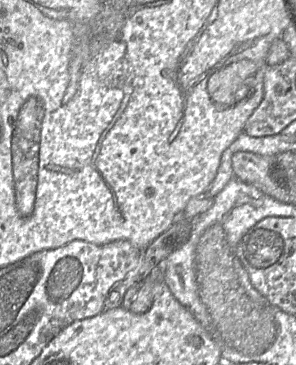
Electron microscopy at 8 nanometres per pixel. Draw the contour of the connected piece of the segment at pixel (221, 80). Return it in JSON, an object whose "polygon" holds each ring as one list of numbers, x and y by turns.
{"polygon":[[241,59,213,73,208,80,208,92,211,99,221,108,230,108,237,103,242,94,245,80,252,78,258,65,251,60]]}

